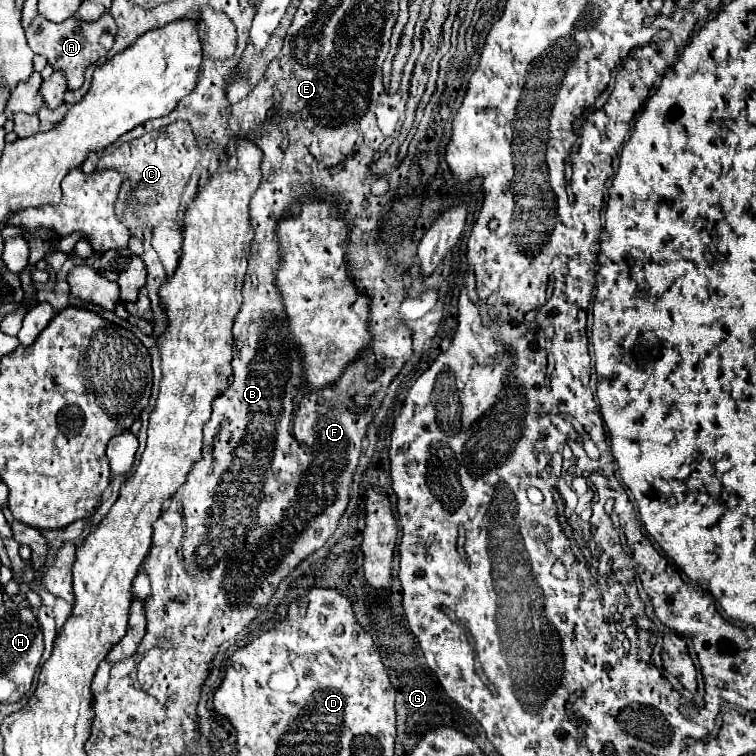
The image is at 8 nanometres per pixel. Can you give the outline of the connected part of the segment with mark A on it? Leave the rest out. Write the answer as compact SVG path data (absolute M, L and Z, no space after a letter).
M106 13L98 21L86 23L78 17L70 17L64 23L52 23L44 17L34 17L30 27L26 29L28 45L34 53L44 55L54 71L62 71L68 81L68 89L80 89L84 83L84 71L88 65L94 65L98 59L106 57L106 53L112 49L116 37L116 23L112 21L112 15Z

